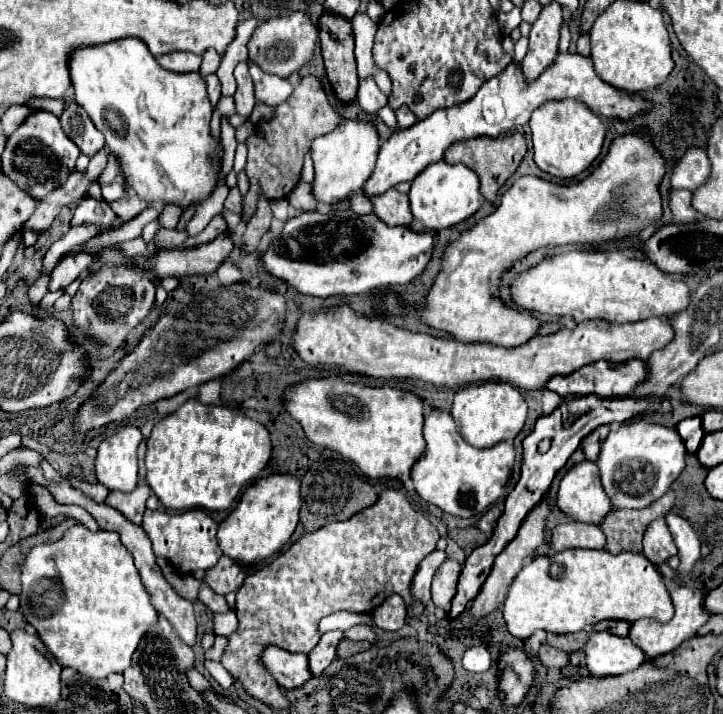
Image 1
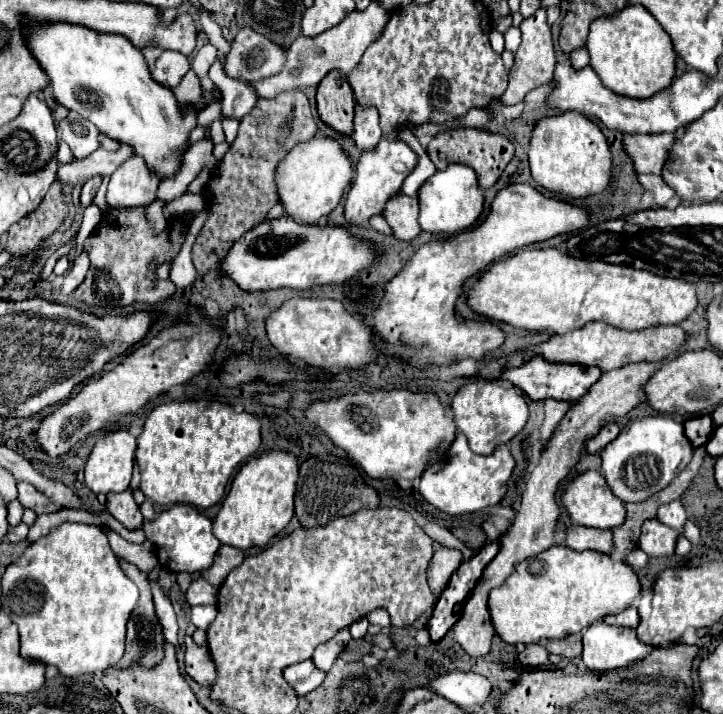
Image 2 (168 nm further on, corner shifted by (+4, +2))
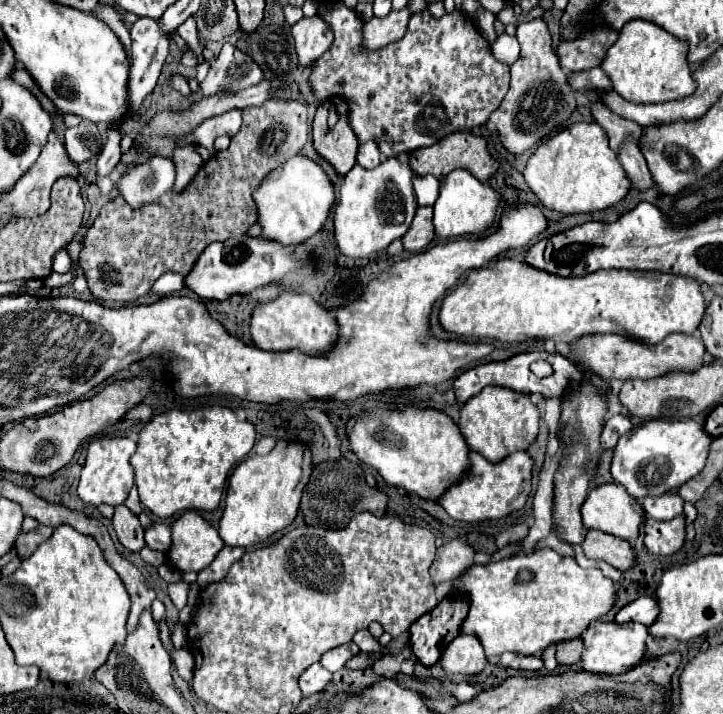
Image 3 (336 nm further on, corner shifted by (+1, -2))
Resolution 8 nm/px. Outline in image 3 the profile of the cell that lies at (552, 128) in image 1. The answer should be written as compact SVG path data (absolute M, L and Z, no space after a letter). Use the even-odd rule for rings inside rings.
M577 122L542 142L527 160L525 182L545 208L561 214L583 214L611 208L631 188L617 154L607 144L607 134L595 122Z

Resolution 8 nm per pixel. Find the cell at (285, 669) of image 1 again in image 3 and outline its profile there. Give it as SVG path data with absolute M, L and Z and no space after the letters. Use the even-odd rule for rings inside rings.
M319 662L311 664L299 678L299 688L303 692L303 696L313 696L317 692L321 692L329 682L331 682L333 674L329 670L325 670Z

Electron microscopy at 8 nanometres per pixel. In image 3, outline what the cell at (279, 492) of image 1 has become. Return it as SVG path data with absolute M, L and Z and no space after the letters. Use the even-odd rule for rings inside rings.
M277 440L265 456L249 456L231 474L225 498L225 510L219 522L219 536L229 546L253 546L271 534L287 528L299 510L303 488L313 472L311 452L301 442Z

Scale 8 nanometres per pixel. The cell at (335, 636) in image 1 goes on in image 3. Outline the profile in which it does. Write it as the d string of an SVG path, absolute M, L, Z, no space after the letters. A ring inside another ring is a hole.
M349 642L349 644L343 644L343 646L339 646L339 648L333 648L333 650L325 652L323 658L321 658L321 664L323 664L329 672L337 672L337 670L341 670L341 668L345 666L347 660L351 660L351 658L357 656L357 654L359 654L357 644L355 644L355 642Z

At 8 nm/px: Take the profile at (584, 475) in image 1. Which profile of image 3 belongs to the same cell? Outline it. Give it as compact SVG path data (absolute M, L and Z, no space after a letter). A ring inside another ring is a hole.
M603 484L589 492L581 508L583 524L617 538L635 540L645 518L643 506L619 484Z

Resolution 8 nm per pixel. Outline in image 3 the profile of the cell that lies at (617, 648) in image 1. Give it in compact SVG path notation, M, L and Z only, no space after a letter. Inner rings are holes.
M593 622L583 638L585 650L581 658L581 668L593 674L623 674L629 672L643 660L645 654L647 628L637 622L617 624L617 622Z

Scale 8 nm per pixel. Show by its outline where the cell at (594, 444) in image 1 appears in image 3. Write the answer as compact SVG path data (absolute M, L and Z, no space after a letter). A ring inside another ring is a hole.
M615 414L615 416L611 416L609 420L607 420L607 424L605 424L605 428L603 428L603 434L601 434L601 444L603 444L603 448L613 448L617 442L619 442L619 438L625 434L625 432L629 432L631 430L631 420L629 420L629 416L625 416L625 414Z

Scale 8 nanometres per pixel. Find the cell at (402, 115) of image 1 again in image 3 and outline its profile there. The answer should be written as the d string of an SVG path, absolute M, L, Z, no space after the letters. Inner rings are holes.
M537 18L517 26L517 40L521 44L521 58L511 66L511 88L499 108L491 114L491 122L497 128L501 146L511 154L521 154L561 130L575 110L575 92L561 70L559 58L553 52L551 34L547 24Z

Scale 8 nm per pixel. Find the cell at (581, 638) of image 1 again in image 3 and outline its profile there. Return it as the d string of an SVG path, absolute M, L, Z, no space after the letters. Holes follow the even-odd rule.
M581 638L563 640L557 644L557 662L565 664L565 666L573 666L581 660L581 652L583 652L583 640Z

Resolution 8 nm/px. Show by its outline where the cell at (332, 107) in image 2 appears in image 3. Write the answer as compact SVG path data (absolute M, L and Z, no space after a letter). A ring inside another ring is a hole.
M327 100L317 108L313 120L313 148L339 176L345 176L355 164L359 142L347 124L347 116L337 114L333 100Z

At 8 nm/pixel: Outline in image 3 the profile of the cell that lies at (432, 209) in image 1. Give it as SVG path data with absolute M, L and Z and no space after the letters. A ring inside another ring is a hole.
M455 170L441 182L441 192L435 202L435 234L441 238L457 238L467 234L479 234L493 226L495 212L501 202L501 194L493 190L489 184L479 182L471 172L467 170Z

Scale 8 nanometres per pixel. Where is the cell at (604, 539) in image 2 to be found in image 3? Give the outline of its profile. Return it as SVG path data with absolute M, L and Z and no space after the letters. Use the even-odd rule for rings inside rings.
M587 530L587 536L585 536L581 548L587 558L603 560L623 572L631 570L637 562L633 546L627 540L599 532L599 530Z

